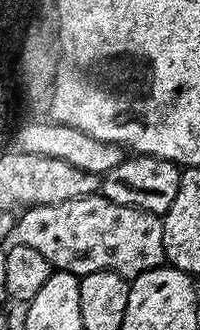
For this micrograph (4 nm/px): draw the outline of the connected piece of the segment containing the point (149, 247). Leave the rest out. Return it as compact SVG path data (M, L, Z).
M89 194L80 200L64 200L64 204L25 207L16 218L16 238L28 244L28 248L36 248L36 252L40 252L54 270L67 270L69 274L79 276L114 270L123 278L133 280L144 272L158 269L166 262L162 218L131 206L116 204L98 194Z

